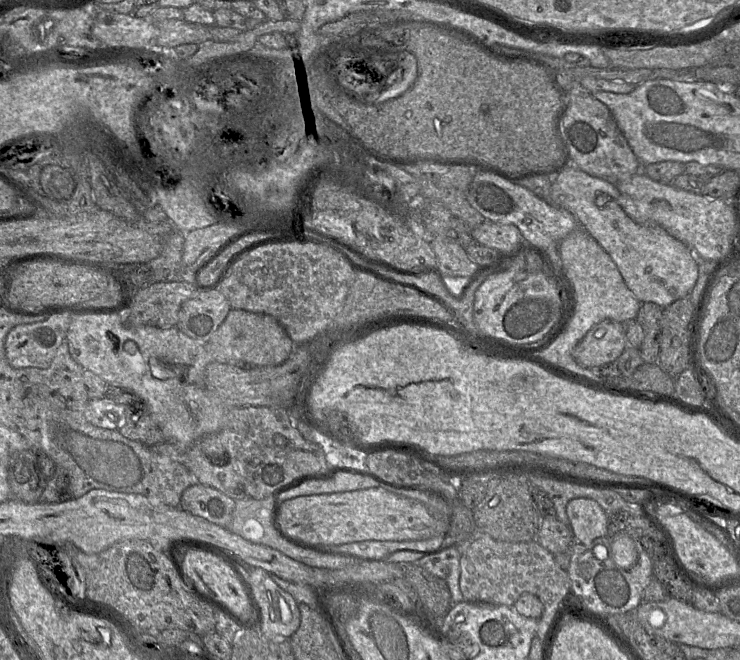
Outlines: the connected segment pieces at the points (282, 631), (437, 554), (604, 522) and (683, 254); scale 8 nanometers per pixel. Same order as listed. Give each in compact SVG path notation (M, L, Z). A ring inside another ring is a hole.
M249 567L246 579L261 609L262 624L258 630L266 641L290 639L300 626L300 612L294 598L281 589L270 574L258 567Z
M450 546L425 553L421 559L414 562L446 582L451 595L451 607L460 602L467 602L464 600L459 586L461 556L462 554L456 546Z
M574 498L566 506L574 541L590 545L595 539L608 537L608 515L590 498Z
M573 166L564 169L553 179L551 202L548 203L565 209L575 216L579 227L585 228L611 256L628 288L641 303L652 302L661 308L666 308L692 291L699 276L699 259L687 245L674 238L664 228L634 221L619 203L619 197L620 191L615 184Z

